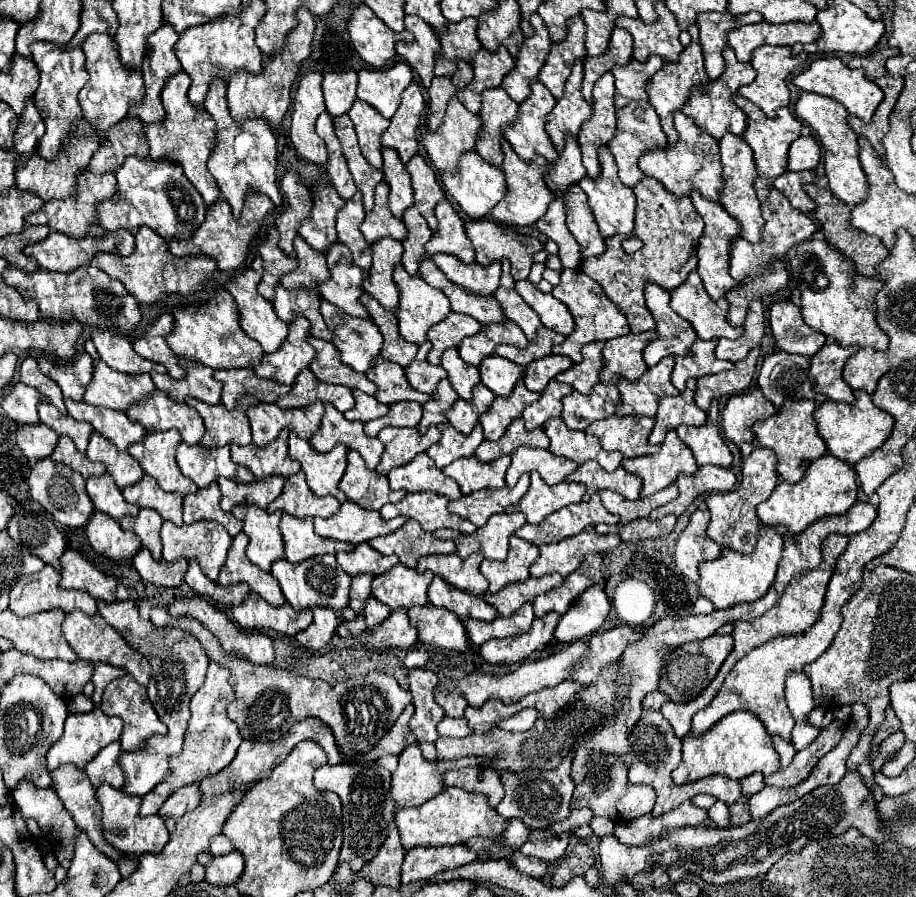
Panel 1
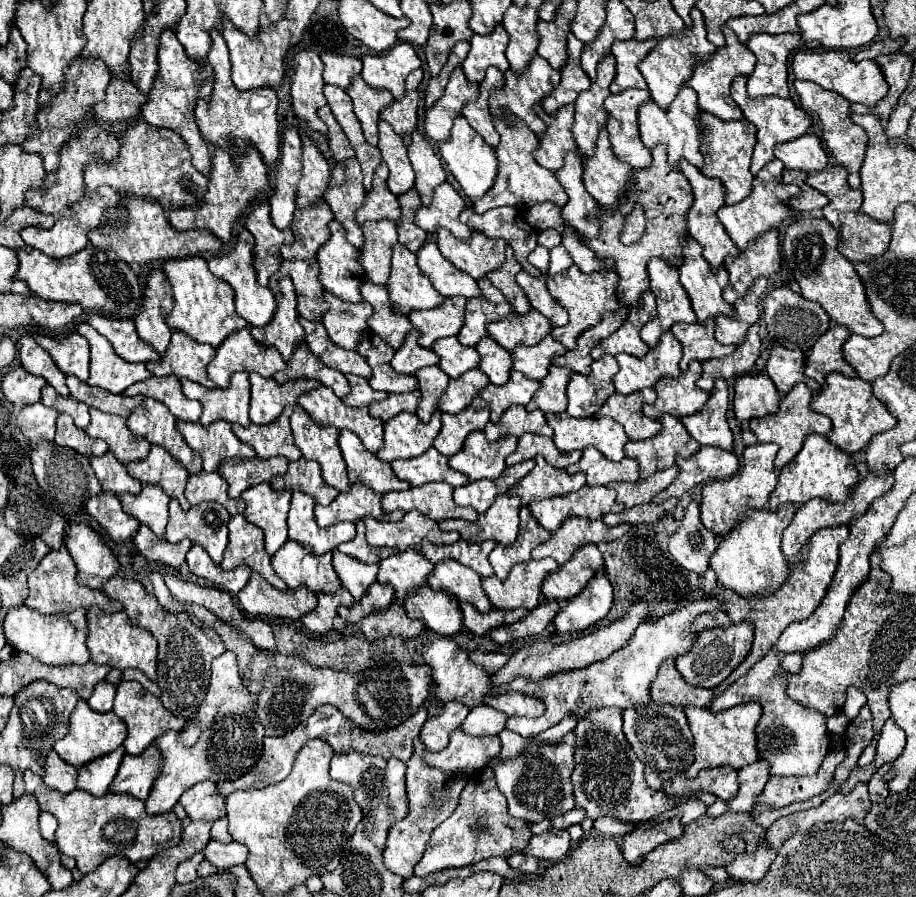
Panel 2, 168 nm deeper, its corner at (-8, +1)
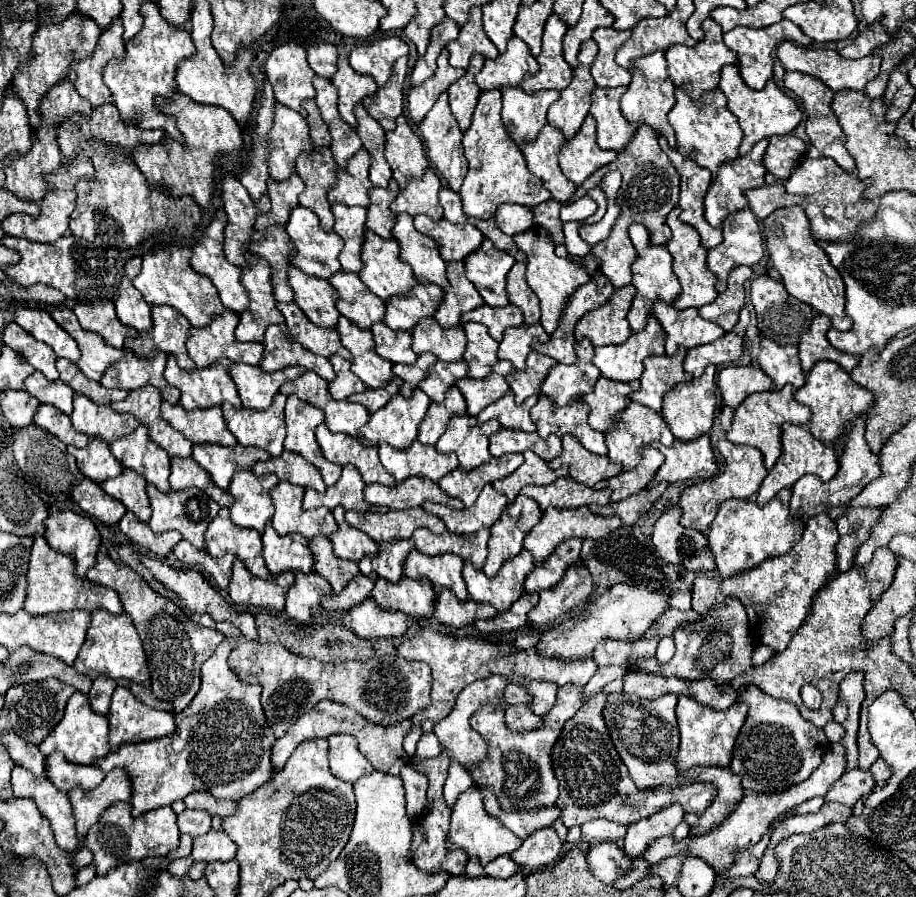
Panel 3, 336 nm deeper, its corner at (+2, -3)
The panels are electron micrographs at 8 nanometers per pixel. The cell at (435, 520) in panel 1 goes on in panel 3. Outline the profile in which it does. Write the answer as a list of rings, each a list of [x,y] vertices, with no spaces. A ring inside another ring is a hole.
[[[413,476],[411,480],[403,480],[403,484],[397,486],[381,486],[381,484],[369,484],[365,486],[365,500],[375,506],[387,506],[391,510],[407,510],[423,506],[425,502],[439,502],[455,510],[463,510],[463,502],[449,498],[441,488],[421,476]]]

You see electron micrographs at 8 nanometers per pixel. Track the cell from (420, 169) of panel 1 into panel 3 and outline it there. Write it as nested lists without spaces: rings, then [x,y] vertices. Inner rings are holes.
[[[399,116],[397,128],[393,132],[385,132],[385,136],[385,158],[393,170],[393,178],[401,188],[407,188],[409,178],[421,178],[429,168],[421,138],[411,130],[403,116]]]

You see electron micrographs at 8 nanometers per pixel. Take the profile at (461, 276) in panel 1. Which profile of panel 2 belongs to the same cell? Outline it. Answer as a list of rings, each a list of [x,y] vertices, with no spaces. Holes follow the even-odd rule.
[[[437,228],[435,238],[441,254],[475,280],[497,270],[505,260],[505,240],[493,240],[477,230],[469,238],[461,240],[453,238],[449,230]]]

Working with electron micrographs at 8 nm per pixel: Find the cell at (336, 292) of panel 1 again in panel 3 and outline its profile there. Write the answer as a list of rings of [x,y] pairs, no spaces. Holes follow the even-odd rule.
[[[297,206],[291,212],[291,218],[289,218],[285,230],[297,248],[297,256],[293,256],[293,266],[299,268],[303,274],[321,278],[321,280],[329,280],[333,274],[337,274],[341,270],[337,256],[343,248],[343,240],[339,240],[339,236],[335,232],[323,232],[323,228],[319,226],[319,218],[311,210]]]

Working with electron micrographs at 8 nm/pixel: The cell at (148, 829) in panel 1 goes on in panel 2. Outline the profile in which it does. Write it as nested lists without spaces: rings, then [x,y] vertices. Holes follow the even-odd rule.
[[[27,770],[23,778],[25,778],[25,790],[29,794],[35,794],[39,808],[57,816],[59,828],[55,834],[57,836],[55,842],[65,856],[77,860],[77,868],[83,874],[93,872],[109,856],[123,856],[135,864],[139,860],[151,860],[159,850],[177,846],[181,842],[183,826],[181,820],[175,816],[175,812],[151,816],[145,812],[145,802],[129,794],[105,794],[101,798],[83,790],[61,794],[45,786],[41,776],[33,774],[31,770]]]

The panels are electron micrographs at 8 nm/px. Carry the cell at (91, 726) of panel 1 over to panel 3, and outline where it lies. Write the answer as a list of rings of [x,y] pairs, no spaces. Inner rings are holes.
[[[75,692],[67,702],[67,712],[65,712],[63,720],[55,726],[55,730],[47,736],[47,740],[39,746],[39,750],[45,756],[49,756],[57,750],[57,752],[65,754],[67,760],[73,762],[73,764],[93,764],[93,760],[107,756],[109,750],[111,750],[109,722],[107,722],[105,716],[99,716],[89,708],[89,702],[87,702],[85,694]]]

